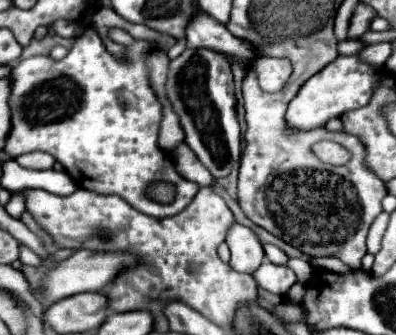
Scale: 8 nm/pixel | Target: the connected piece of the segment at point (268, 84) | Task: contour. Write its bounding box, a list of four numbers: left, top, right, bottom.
[252,57,292,93]

